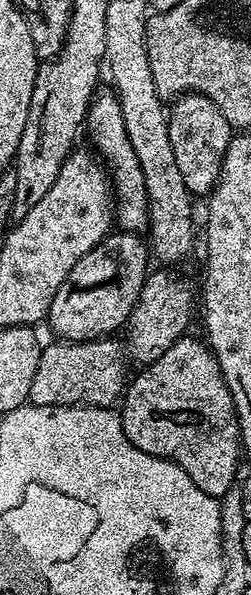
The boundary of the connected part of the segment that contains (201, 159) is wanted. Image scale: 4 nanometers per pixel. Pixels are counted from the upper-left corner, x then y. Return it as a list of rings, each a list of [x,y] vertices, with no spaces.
[[[187,92],[177,97],[169,105],[168,115],[168,138],[176,158],[176,170],[180,170],[180,178],[184,178],[184,186],[188,186],[191,197],[209,197],[218,184],[218,175],[230,145],[232,129],[228,118],[224,118],[221,110],[199,92]]]

